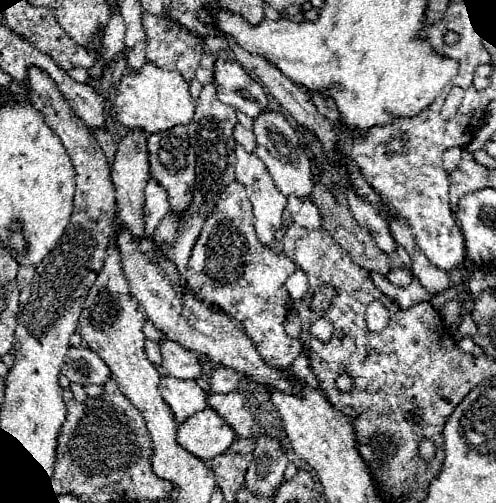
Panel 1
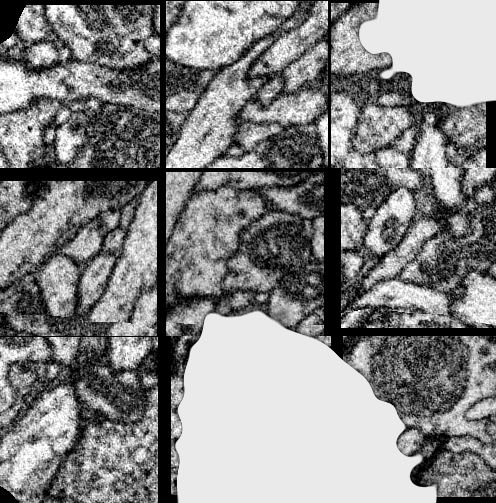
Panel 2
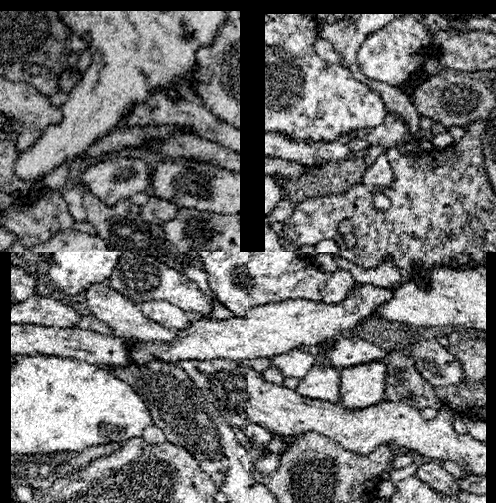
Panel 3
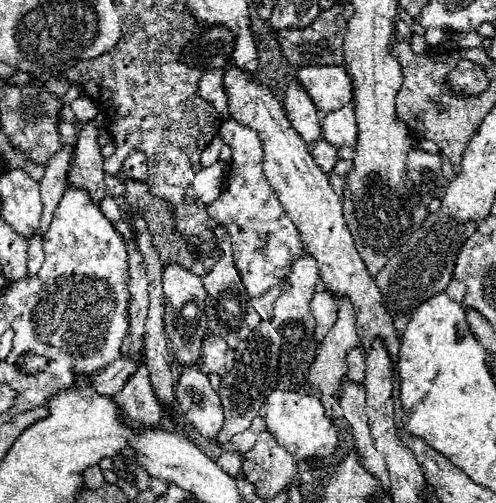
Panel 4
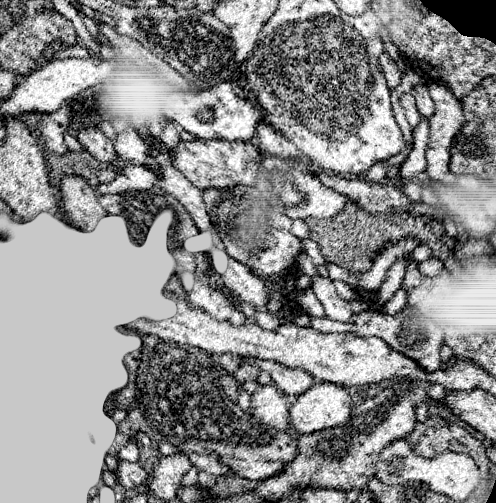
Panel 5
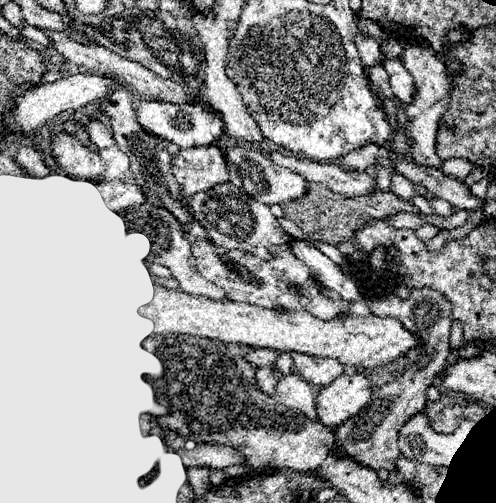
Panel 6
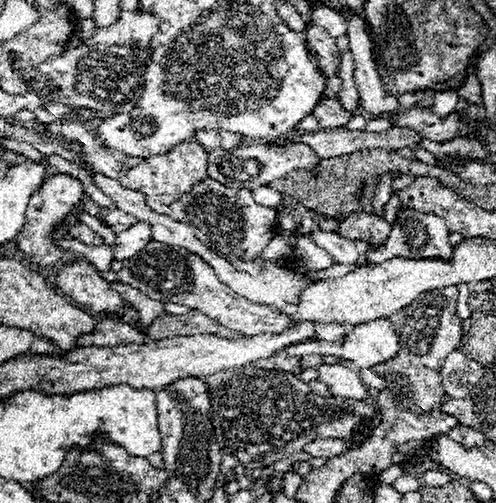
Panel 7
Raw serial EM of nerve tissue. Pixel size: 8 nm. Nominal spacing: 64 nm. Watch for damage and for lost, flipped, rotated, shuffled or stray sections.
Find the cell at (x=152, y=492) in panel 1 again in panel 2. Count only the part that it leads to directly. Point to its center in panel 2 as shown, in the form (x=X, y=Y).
(x=19, y=135)

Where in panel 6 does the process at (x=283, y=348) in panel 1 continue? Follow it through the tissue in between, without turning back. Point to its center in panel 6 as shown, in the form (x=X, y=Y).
(x=288, y=283)

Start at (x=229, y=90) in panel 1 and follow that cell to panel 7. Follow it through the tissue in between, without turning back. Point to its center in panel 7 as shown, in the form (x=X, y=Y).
(x=223, y=61)

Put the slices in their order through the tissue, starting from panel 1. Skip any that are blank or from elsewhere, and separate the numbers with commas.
1, 3, 4, 2, 6, 5, 7

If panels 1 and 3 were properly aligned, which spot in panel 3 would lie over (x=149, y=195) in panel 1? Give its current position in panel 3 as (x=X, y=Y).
(x=154, y=316)

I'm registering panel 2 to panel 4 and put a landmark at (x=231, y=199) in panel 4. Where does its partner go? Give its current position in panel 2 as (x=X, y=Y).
(x=198, y=282)

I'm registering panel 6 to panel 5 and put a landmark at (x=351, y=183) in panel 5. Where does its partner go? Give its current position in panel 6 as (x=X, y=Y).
(x=321, y=169)

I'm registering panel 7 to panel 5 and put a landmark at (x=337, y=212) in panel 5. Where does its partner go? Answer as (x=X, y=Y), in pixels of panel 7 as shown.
(x=289, y=167)

